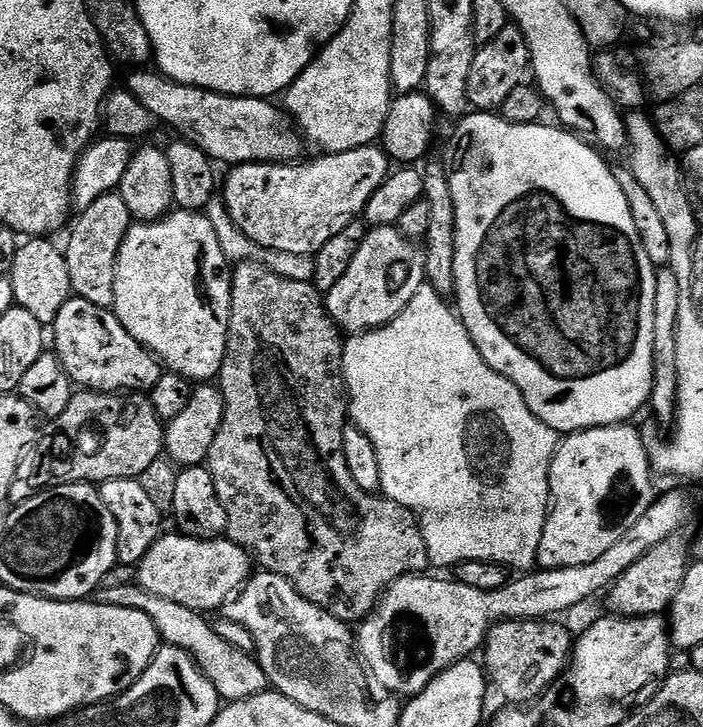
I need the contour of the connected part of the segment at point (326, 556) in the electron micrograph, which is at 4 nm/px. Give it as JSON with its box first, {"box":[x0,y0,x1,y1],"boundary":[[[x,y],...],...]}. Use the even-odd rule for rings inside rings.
{"box":[206,260,430,622],"boundary":[[[254,260],[239,261],[233,268],[236,269],[231,269],[230,272],[230,279],[232,281],[232,313],[230,314],[230,322],[228,323],[226,354],[224,355],[224,361],[220,367],[220,374],[218,377],[218,387],[220,393],[224,396],[224,417],[222,418],[222,426],[214,438],[214,446],[210,446],[210,454],[206,461],[207,470],[214,478],[214,490],[218,490],[218,498],[226,510],[226,518],[228,519],[227,539],[232,540],[235,544],[240,544],[249,554],[255,557],[261,569],[277,572],[278,575],[284,576],[290,580],[292,585],[302,594],[302,598],[314,602],[322,610],[326,610],[331,616],[337,616],[338,619],[342,621],[359,622],[372,613],[373,608],[379,605],[380,598],[384,595],[386,589],[398,578],[423,573],[425,569],[427,569],[424,567],[429,567],[430,561],[428,559],[424,535],[420,529],[420,521],[416,513],[410,511],[406,506],[389,500],[388,497],[383,494],[362,490],[362,486],[358,486],[358,482],[354,482],[354,478],[350,475],[350,470],[346,466],[346,454],[342,454],[342,434],[344,433],[346,425],[349,423],[350,413],[348,410],[348,389],[344,387],[344,340],[342,339],[341,329],[330,317],[328,317],[325,297],[316,288],[315,284],[311,282],[294,282],[290,278],[282,278],[278,274],[274,274],[270,271],[265,264],[261,264]]]}

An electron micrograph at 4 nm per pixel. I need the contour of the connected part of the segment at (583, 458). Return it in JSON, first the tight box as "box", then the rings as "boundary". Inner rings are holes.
{"box":[536,423,652,569],"boundary":[[[631,423],[610,424],[601,428],[586,428],[581,432],[567,433],[557,443],[556,453],[550,462],[550,511],[548,521],[542,530],[542,542],[538,546],[536,564],[541,569],[569,568],[570,566],[586,566],[586,562],[594,562],[601,554],[606,554],[638,518],[646,514],[652,505],[652,465],[648,463],[648,450],[645,437],[640,437]]]}

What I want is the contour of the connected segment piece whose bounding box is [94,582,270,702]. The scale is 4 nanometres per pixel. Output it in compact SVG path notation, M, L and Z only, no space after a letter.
M109 583L107 586L97 588L94 593L95 603L145 612L150 622L154 622L165 645L181 648L192 655L192 659L210 678L214 690L218 690L221 701L245 700L269 691L268 676L262 670L255 655L246 650L238 650L238 646L230 646L230 642L226 642L226 638L218 635L211 623L207 624L204 621L207 619L201 613L190 610L186 606L178 606L178 602L170 602L170 598L160 598L158 594L150 594L145 588L140 587L139 583L131 583Z

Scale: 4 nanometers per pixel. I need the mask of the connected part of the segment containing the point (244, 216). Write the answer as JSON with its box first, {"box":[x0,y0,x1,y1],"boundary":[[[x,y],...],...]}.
{"box":[222,144,390,256],"boundary":[[[367,144],[361,148],[354,150],[346,150],[345,152],[333,152],[331,154],[320,154],[317,160],[301,159],[299,162],[291,164],[237,164],[231,169],[232,172],[228,177],[223,177],[222,190],[224,193],[222,199],[228,213],[233,222],[238,226],[238,230],[242,230],[242,234],[246,234],[246,238],[250,238],[250,242],[254,242],[259,248],[266,248],[269,252],[285,252],[286,254],[302,254],[303,256],[312,256],[326,242],[330,242],[330,238],[334,238],[334,234],[342,234],[342,230],[346,230],[346,226],[357,223],[358,218],[363,217],[366,202],[370,202],[370,198],[374,194],[374,190],[378,190],[378,186],[382,186],[382,182],[390,175],[390,157],[383,147],[376,144]]]}

